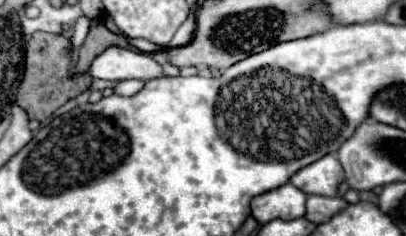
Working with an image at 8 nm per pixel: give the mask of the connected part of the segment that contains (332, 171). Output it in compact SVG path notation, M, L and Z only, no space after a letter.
M326 155L292 175L290 183L304 193L336 197L338 187L344 181L344 169L334 155Z

